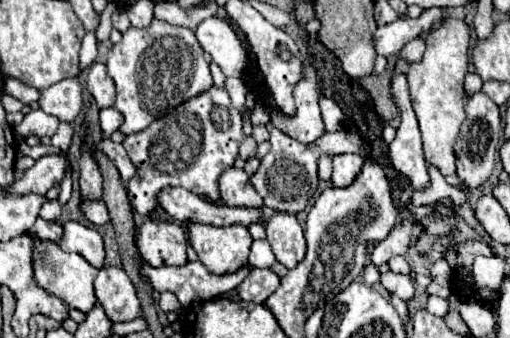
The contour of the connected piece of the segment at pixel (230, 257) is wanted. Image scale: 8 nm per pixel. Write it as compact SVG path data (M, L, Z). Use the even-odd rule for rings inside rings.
M189 224L189 236L193 250L211 274L231 274L247 264L253 238L243 226L215 228L205 224Z

